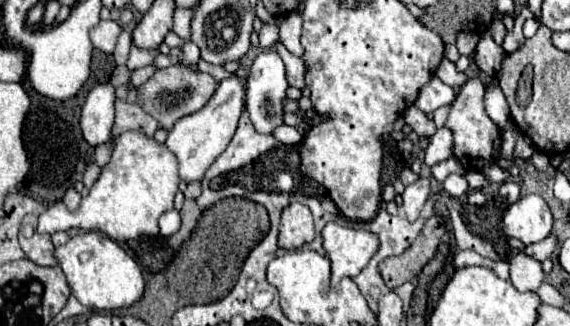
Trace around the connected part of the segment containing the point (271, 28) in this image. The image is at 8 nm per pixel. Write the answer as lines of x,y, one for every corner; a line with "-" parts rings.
264,23
260,29
260,47
270,49
276,45
276,41
278,41
278,27
272,23

